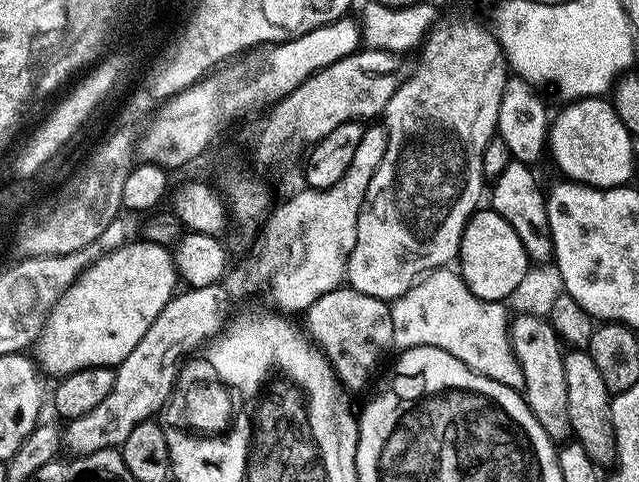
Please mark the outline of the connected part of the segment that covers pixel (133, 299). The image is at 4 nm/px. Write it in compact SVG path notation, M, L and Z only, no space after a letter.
M135 240L106 254L83 271L83 274L60 296L49 317L42 335L36 343L36 362L47 375L65 376L93 366L116 368L140 344L144 332L152 328L152 320L164 312L171 298L179 289L178 270L174 267L174 255L167 247L145 240Z

